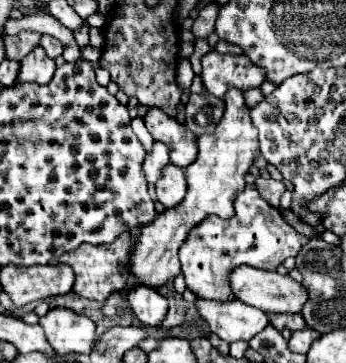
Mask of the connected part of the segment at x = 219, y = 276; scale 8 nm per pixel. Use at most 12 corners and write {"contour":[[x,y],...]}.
{"contour":[[256,186],[180,246],[186,286],[234,298],[228,274],[276,270],[308,242]]}

